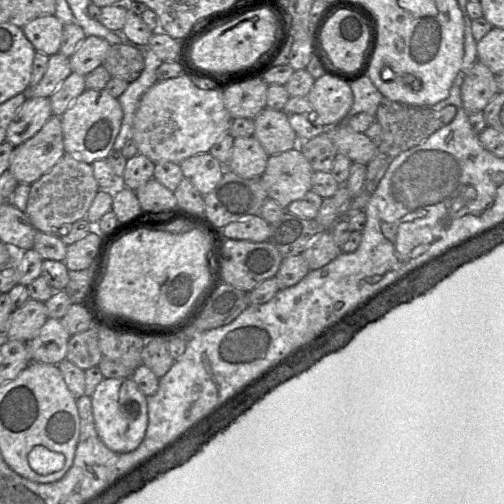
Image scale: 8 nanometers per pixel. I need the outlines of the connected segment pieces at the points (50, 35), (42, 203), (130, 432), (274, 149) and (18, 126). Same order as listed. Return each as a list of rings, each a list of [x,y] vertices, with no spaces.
[[[47,15],[30,21],[22,30],[35,51],[52,56],[60,50],[63,28],[55,15]]]
[[[65,153],[50,171],[31,184],[25,213],[37,231],[58,234],[76,221],[86,219],[99,189],[92,164],[76,160]]]
[[[104,378],[91,396],[92,414],[97,435],[112,452],[125,454],[143,441],[148,425],[147,397],[129,378]]]
[[[266,107],[253,120],[254,137],[269,156],[298,146],[299,138],[282,110]]]
[[[27,97],[6,131],[6,141],[18,146],[34,136],[52,116],[47,97]]]

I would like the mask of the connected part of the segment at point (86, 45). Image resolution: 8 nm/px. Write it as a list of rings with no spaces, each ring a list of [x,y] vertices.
[[[87,36],[70,57],[72,72],[86,76],[96,67],[102,65],[111,44],[98,36]]]

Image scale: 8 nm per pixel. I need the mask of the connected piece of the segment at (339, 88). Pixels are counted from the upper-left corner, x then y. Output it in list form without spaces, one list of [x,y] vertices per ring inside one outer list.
[[[326,74],[315,80],[306,98],[326,128],[345,124],[353,105],[350,84]]]

